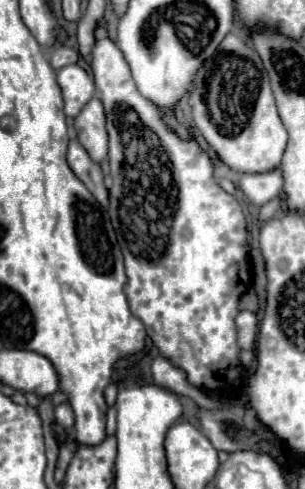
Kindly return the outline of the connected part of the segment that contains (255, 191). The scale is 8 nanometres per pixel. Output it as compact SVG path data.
M275 167L265 173L243 173L239 185L251 203L265 205L279 195L283 187L283 171L281 167Z

